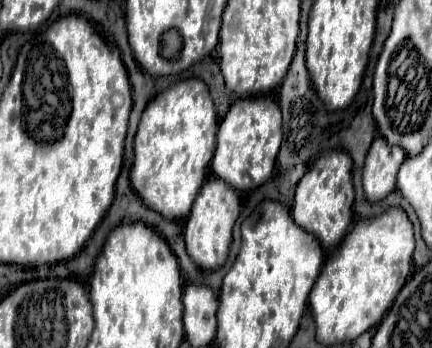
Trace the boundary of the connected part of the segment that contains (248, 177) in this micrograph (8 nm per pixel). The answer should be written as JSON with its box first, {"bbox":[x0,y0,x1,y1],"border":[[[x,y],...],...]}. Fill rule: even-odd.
{"bbox":[211,97,281,191],"border":[[[273,97],[237,99],[219,123],[211,169],[219,179],[225,179],[225,183],[229,183],[237,191],[257,189],[273,173],[281,139],[281,109],[277,107]]]}

